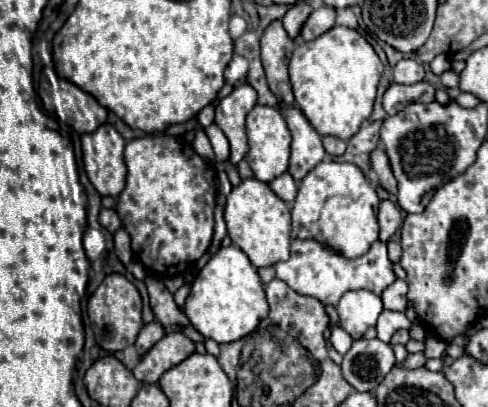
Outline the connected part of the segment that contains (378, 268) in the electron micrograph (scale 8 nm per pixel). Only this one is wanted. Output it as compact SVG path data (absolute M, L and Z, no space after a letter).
M293 239L291 241L291 259L281 261L275 265L277 279L285 281L291 289L295 289L301 295L309 295L319 299L321 303L337 305L341 295L347 291L367 289L375 295L381 295L381 291L395 281L395 273L391 271L391 261L387 257L387 247L381 241L375 241L371 249L355 259L343 257L339 251L331 249L325 243L319 243L315 239Z

